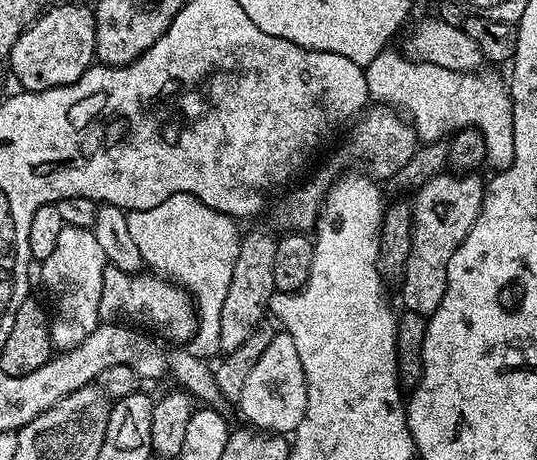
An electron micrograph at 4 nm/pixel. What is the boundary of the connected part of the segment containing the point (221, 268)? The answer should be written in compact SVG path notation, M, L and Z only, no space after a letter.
M187 192L172 194L172 198L164 198L160 206L131 211L128 215L128 231L136 241L136 250L140 250L143 265L185 289L193 300L198 329L188 348L203 358L217 357L222 349L220 310L228 286L232 286L232 269L236 266L236 254L240 254L243 237L234 224L237 224L235 217L204 206L204 202Z

